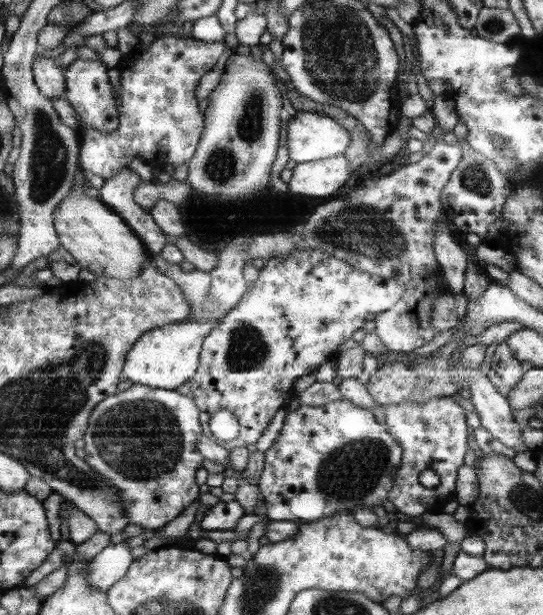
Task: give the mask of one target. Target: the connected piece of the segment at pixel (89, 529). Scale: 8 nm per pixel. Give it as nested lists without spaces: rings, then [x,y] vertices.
[[[62,494],[61,496],[63,501],[61,502],[60,518],[62,523],[68,523],[72,543],[79,546],[94,538],[100,532],[98,523],[84,513],[84,510],[80,510],[71,499]]]

